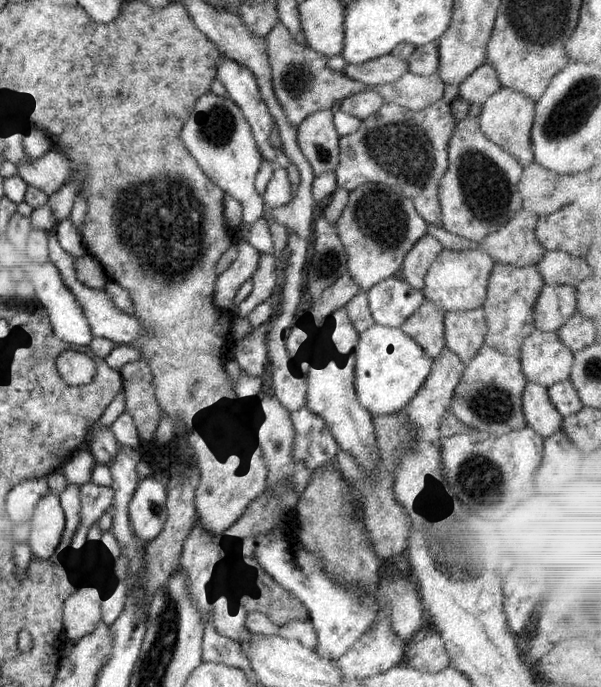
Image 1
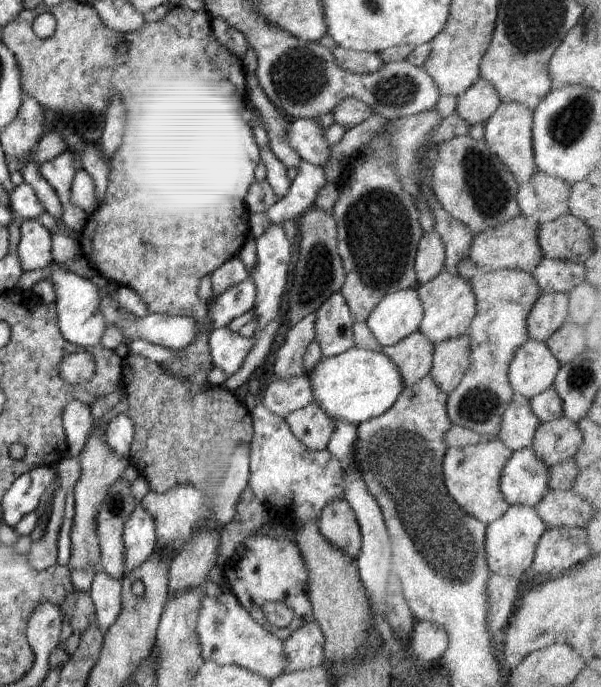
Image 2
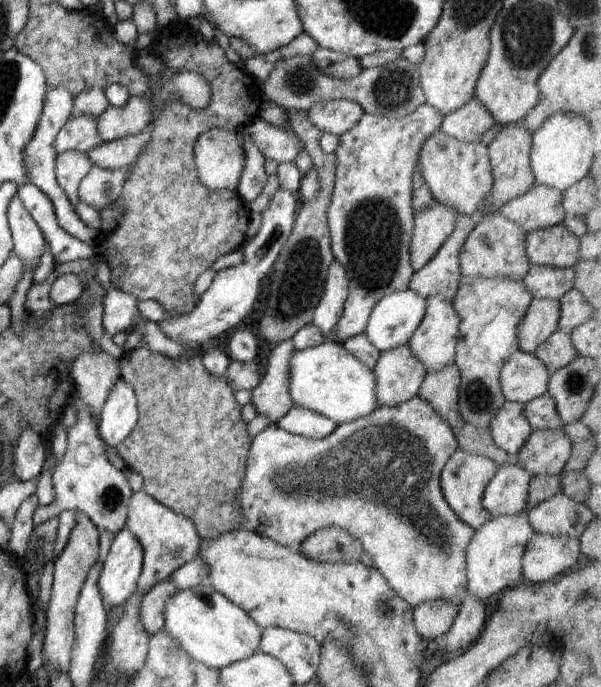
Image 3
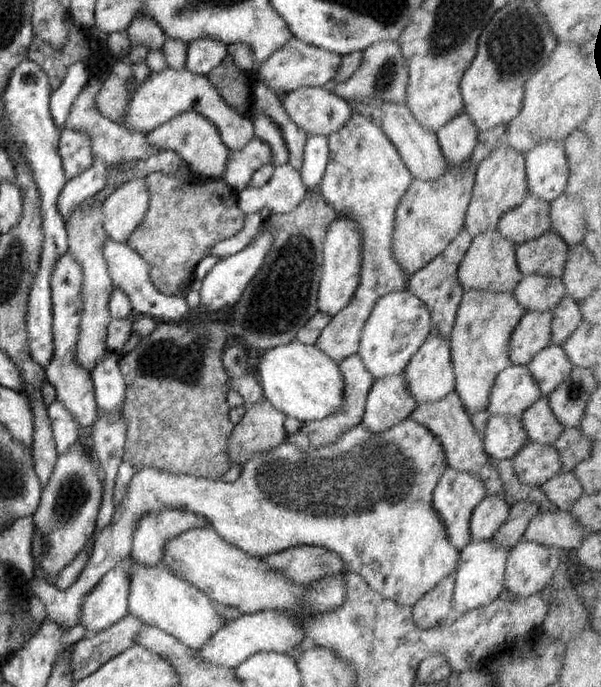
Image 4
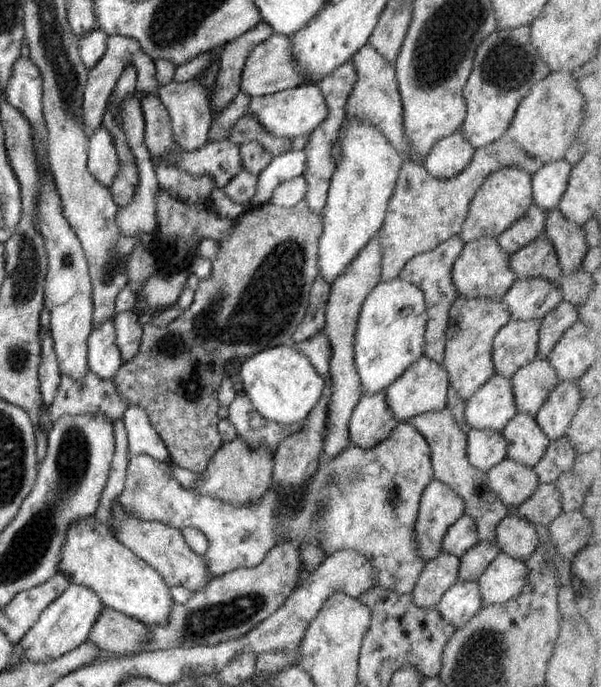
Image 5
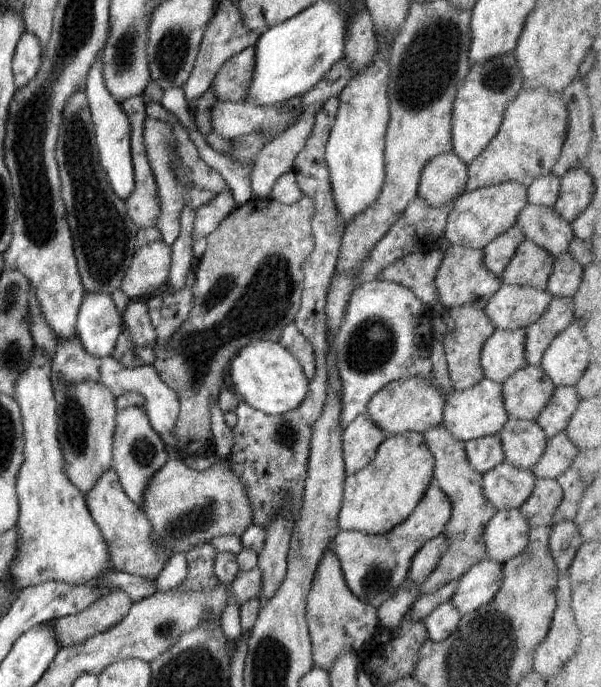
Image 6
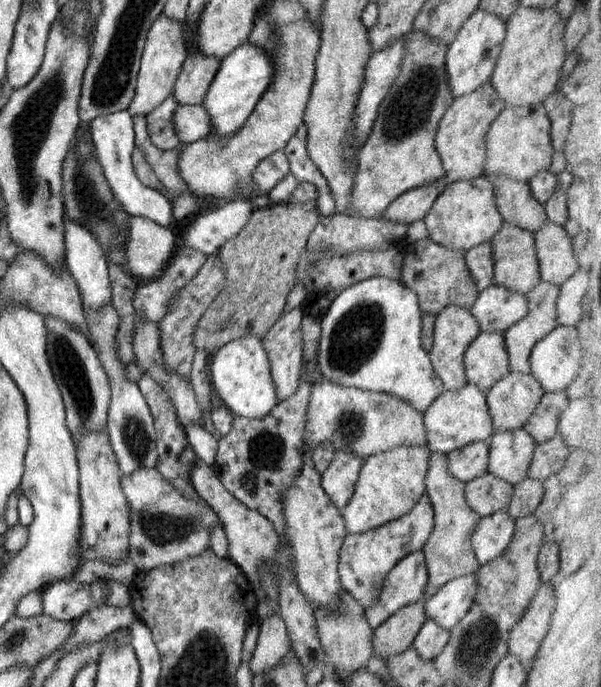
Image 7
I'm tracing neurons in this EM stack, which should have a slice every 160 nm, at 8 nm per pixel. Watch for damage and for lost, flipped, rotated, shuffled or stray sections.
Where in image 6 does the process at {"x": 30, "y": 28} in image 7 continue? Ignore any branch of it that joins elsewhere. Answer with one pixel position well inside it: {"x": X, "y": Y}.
{"x": 26, "y": 61}

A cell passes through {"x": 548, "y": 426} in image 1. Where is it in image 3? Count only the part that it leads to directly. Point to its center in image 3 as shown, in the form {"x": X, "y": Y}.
{"x": 510, "y": 430}

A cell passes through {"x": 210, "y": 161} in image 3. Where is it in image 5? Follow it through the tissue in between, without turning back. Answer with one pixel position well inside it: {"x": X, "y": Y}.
{"x": 187, "y": 102}

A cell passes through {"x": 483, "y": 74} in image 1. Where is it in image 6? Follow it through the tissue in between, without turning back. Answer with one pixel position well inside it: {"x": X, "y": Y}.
{"x": 445, "y": 177}

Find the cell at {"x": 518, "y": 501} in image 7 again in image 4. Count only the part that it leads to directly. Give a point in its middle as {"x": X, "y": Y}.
{"x": 564, "y": 491}

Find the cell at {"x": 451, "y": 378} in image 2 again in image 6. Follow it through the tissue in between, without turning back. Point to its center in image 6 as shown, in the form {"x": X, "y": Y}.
{"x": 471, "y": 512}

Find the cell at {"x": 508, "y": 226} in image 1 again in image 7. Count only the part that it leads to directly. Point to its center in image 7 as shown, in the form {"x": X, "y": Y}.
{"x": 438, "y": 275}

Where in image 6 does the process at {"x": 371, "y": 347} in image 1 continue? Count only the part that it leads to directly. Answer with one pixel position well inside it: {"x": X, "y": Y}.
{"x": 266, "y": 376}

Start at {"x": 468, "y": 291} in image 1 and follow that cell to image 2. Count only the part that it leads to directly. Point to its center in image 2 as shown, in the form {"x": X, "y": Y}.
{"x": 449, "y": 304}

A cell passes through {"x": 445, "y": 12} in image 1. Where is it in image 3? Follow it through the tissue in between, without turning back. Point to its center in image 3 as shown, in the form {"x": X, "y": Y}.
{"x": 392, "y": 10}

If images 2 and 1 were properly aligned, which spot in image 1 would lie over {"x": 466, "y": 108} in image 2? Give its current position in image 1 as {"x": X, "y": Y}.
{"x": 467, "y": 109}

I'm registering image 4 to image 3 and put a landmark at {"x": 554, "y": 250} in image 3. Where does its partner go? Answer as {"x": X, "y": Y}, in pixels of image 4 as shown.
{"x": 551, "y": 252}

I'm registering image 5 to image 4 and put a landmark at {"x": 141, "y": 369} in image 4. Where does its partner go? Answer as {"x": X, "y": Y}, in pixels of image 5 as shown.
{"x": 143, "y": 372}

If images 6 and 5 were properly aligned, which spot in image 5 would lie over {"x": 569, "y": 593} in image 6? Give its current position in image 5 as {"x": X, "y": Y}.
{"x": 568, "y": 595}

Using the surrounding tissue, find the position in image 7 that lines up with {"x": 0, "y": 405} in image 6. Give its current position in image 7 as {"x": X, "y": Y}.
{"x": 8, "y": 393}

